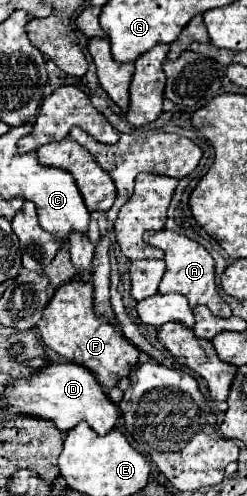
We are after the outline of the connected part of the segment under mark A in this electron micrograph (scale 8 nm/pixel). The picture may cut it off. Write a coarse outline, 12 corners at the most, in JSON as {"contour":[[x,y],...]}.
{"contour":[[169,230],[145,242],[165,252],[159,292],[229,318],[215,284],[215,260],[195,240]]}

